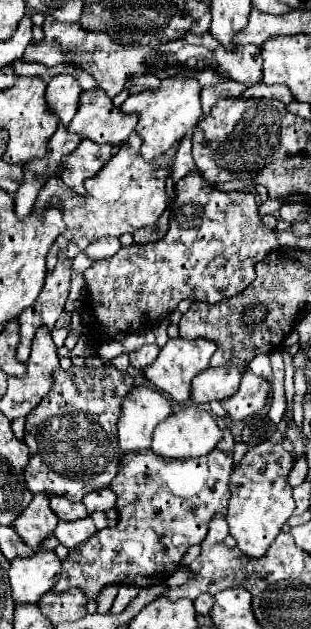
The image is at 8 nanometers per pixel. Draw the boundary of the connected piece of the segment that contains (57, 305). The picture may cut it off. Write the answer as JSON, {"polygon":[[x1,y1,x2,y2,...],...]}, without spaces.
{"polygon":[[60,253,60,257,62,257,62,261,58,261,54,273,46,277,46,285,44,285,36,305,32,309,26,309,26,313,22,313,22,317,18,319,20,343,16,349,16,359,22,363,28,361,30,345,32,345,36,329,38,327,52,329,54,323,58,321,62,309,64,309,64,303,66,303,66,297,70,291,70,267,72,267,72,263,64,253]]}

